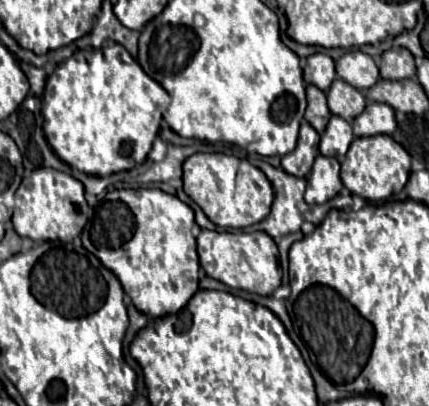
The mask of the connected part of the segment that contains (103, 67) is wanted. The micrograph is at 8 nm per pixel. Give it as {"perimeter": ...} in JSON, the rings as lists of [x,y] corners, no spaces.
{"perimeter":[[[110,43],[102,49],[78,51],[70,59],[62,61],[56,71],[46,79],[46,91],[42,95],[44,133],[56,155],[70,167],[88,175],[110,175],[134,169],[144,163],[152,149],[152,141],[158,135],[162,113],[170,105],[170,95],[160,83],[144,73],[140,63],[120,45]]]}

